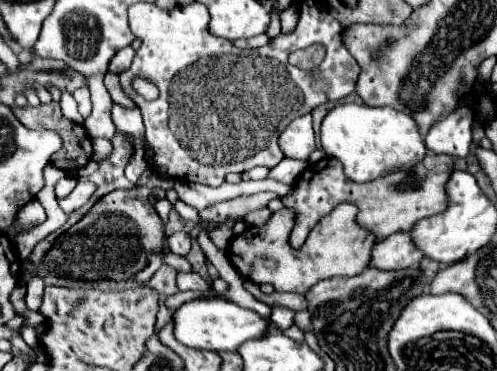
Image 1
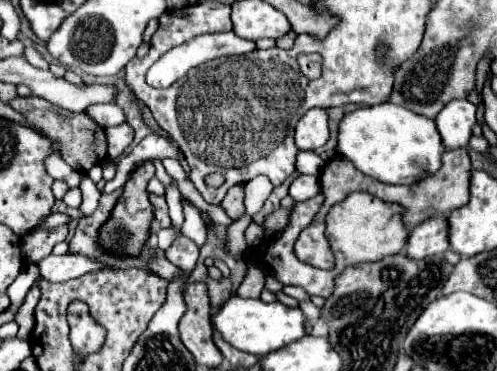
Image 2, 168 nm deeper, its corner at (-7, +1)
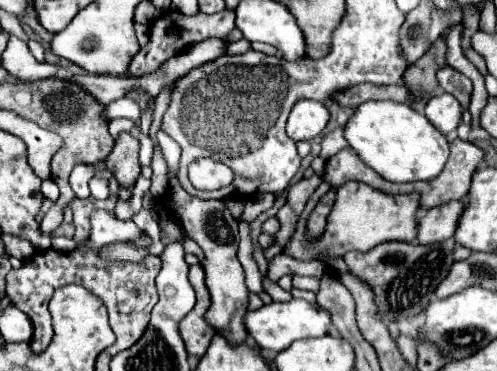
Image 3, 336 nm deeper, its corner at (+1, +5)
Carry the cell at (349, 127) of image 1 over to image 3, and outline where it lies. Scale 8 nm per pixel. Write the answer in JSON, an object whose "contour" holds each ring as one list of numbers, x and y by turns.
{"contour":[[364,102,348,120,344,134,356,154,380,176,392,182,432,180,438,176,450,156,448,138,436,130,422,112,402,102]]}

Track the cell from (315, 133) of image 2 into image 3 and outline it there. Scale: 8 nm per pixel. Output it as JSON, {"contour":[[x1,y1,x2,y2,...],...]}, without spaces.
{"contour":[[300,100,288,118,286,132,294,142,316,138,328,124,330,112,318,100]]}

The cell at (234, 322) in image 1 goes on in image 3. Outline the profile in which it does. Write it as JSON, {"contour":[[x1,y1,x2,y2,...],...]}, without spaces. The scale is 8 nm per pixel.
{"contour":[[290,300,290,302,284,302,284,304,272,302,268,306,262,306,256,312,248,312,244,322,246,322,246,328,248,328,248,336,260,348,268,348,268,350,274,350,274,352,286,350,294,340,300,340,300,338,326,336,330,324,332,324,330,312,326,308,322,308,318,304,310,304,306,300]]}

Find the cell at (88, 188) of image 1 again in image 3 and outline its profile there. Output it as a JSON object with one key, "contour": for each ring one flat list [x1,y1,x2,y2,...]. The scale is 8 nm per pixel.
{"contour":[[76,164,76,168,70,174,70,186,76,192,76,198,88,198,88,180,96,174,96,170,90,164]]}

